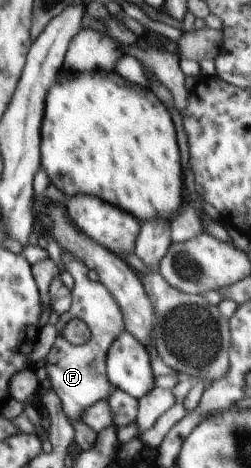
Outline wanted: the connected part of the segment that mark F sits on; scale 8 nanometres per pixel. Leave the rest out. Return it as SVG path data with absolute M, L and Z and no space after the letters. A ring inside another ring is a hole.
M62 249L61 261L66 272L72 275L74 288L71 290L72 304L70 310L55 324L58 335L50 353L44 359L47 377L51 388L55 391L62 403L62 409L68 419L79 421L82 413L101 400L108 400L112 394L112 387L106 375L106 355L114 339L125 331L120 307L110 295L110 291L101 282L91 281L88 278L88 267L70 251ZM72 319L82 320L90 329L90 340L84 345L72 345L63 336L63 330Z

